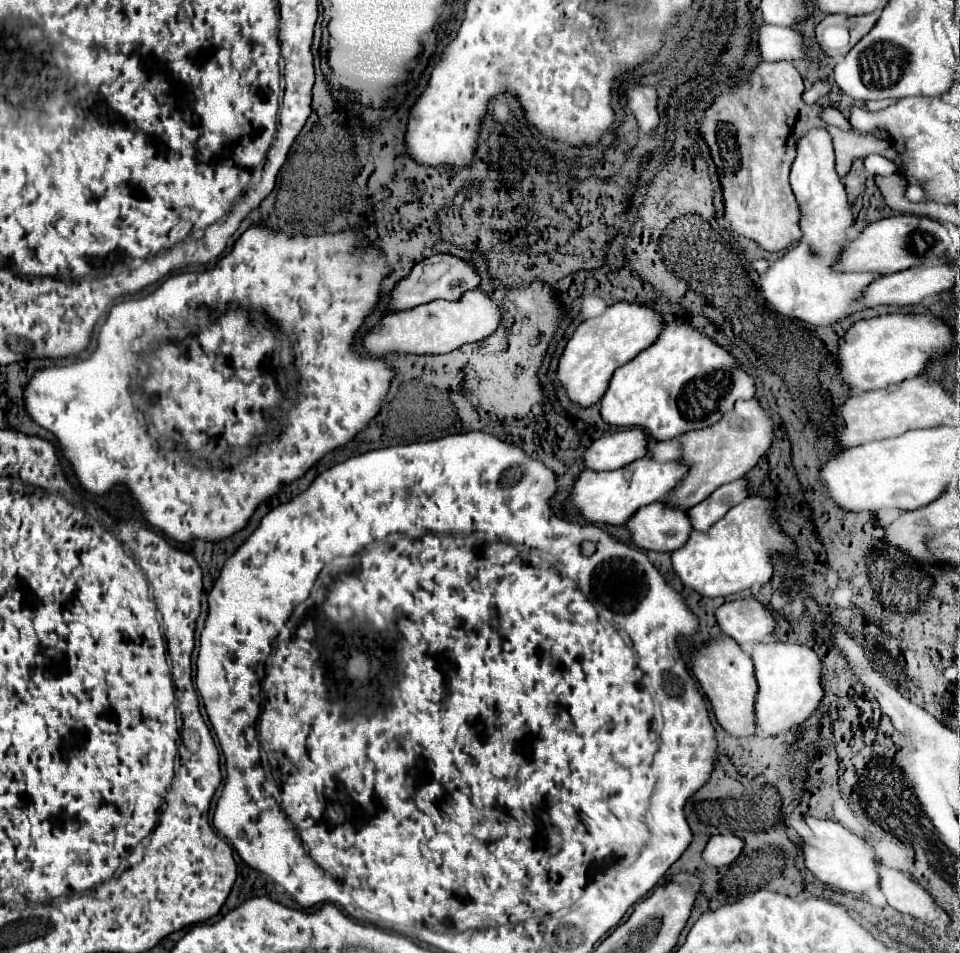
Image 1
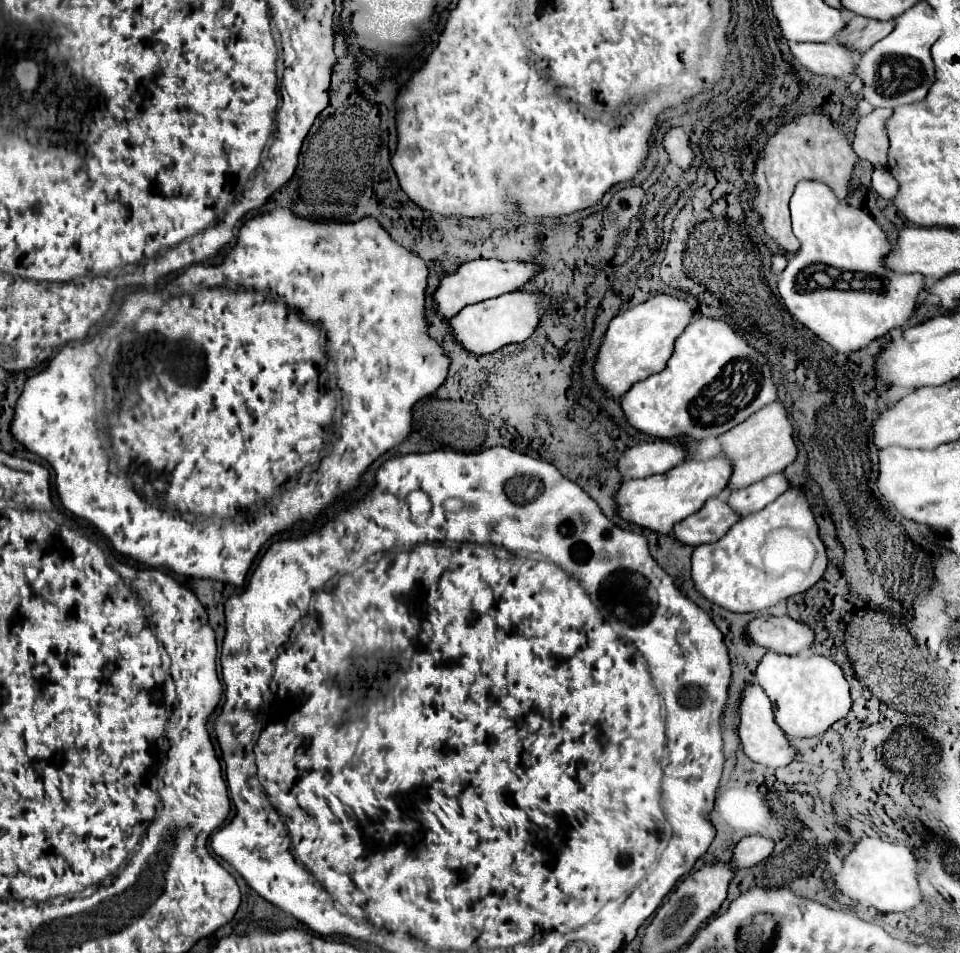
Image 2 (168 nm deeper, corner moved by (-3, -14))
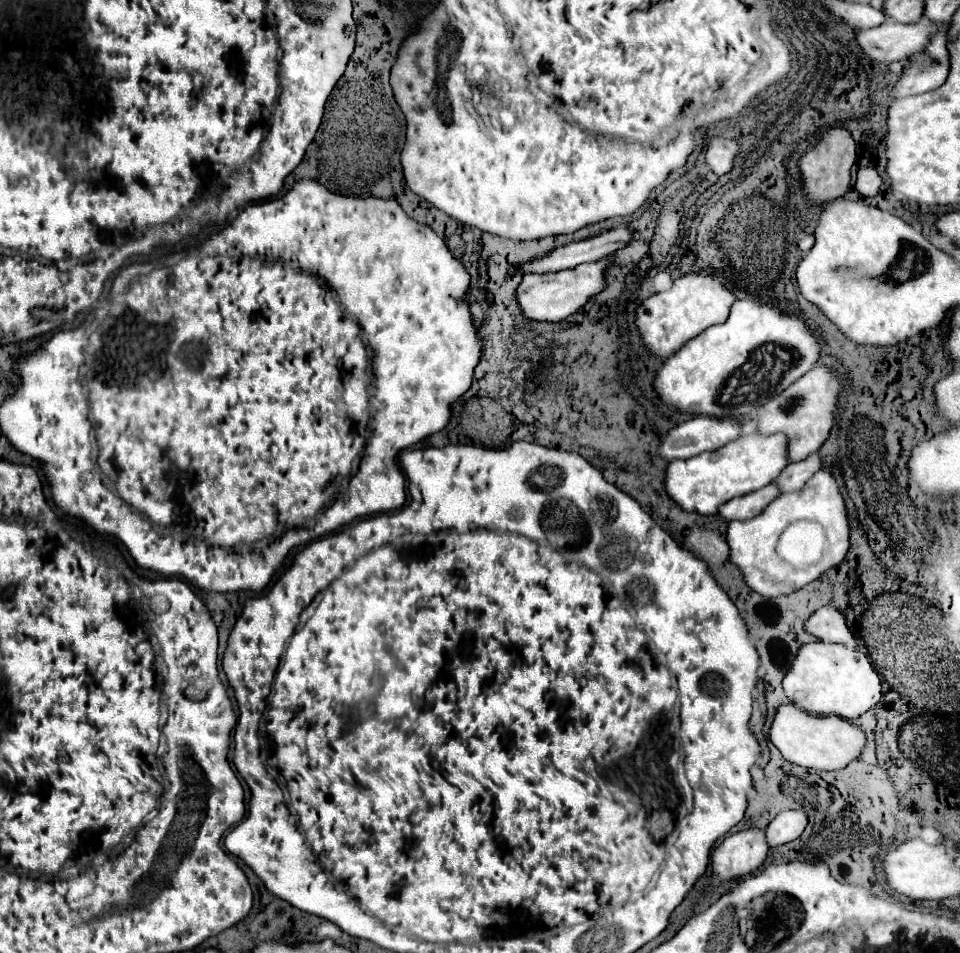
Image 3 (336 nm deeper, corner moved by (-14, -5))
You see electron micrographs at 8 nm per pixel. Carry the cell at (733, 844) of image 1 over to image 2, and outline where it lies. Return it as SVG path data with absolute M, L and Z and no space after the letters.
M759 834L747 836L737 844L737 848L733 852L733 864L737 868L755 866L761 860L769 858L773 848L775 848L775 840L773 838L765 838L765 836L759 836Z

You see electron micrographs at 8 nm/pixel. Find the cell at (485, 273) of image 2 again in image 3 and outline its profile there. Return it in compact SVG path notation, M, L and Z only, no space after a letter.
M628 227L612 229L598 237L576 241L576 243L558 247L542 257L534 257L528 263L522 263L520 271L526 275L526 273L554 273L554 271L562 271L562 269L572 269L582 263L592 263L592 261L604 259L606 255L624 247L628 241L630 241Z

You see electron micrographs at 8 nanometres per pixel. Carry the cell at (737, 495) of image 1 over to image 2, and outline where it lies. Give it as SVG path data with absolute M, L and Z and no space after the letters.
M773 474L765 480L759 480L755 484L749 484L739 490L731 490L731 496L727 498L729 506L735 508L741 516L747 516L751 512L757 512L777 500L785 490L789 490L789 480L785 474Z

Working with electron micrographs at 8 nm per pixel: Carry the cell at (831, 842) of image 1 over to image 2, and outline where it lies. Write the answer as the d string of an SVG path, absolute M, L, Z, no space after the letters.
M865 838L857 842L855 850L845 858L841 874L833 880L839 890L853 900L865 900L881 912L903 912L923 904L917 876L917 858L907 846L891 844L881 838Z

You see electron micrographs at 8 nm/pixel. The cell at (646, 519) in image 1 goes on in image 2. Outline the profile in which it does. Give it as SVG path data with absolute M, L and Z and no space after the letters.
M711 498L699 512L679 522L673 534L677 540L689 546L717 542L735 522L739 522L739 518L741 516L733 512L733 508L725 500Z

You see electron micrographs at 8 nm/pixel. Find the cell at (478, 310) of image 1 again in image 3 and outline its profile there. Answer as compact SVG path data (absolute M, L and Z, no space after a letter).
M596 261L596 263L584 263L574 269L556 271L552 275L524 275L522 283L514 291L514 299L522 311L524 317L530 321L546 321L556 323L566 319L568 315L576 313L578 307L582 307L592 295L596 295L604 287L604 269L608 261Z

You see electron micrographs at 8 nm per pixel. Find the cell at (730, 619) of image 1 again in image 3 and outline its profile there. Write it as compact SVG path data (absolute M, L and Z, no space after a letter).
M822 607L814 611L806 619L804 629L806 633L810 633L812 637L824 643L840 643L840 645L850 645L850 647L858 645L858 637L854 637L854 633L848 629L844 621L844 615L834 607Z

